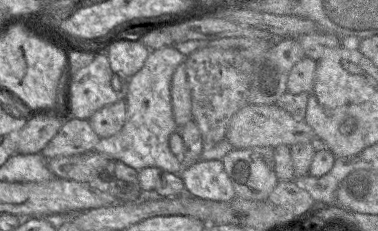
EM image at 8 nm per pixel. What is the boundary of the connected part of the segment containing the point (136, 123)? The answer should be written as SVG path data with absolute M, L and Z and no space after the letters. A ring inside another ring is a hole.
M174 47L150 50L143 67L128 79L127 112L122 129L108 138L101 138L94 151L107 154L137 171L157 167L168 173L181 173L182 163L169 147L170 135L178 131L172 110L171 80L176 68L186 58Z

